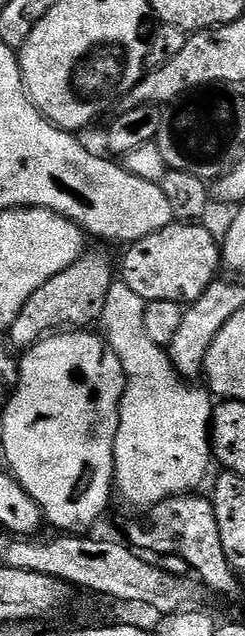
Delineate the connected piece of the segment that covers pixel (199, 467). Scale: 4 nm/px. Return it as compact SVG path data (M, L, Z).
M121 279L111 282L109 295L105 299L105 311L101 318L102 332L111 350L121 359L121 367L127 376L127 389L119 404L119 426L115 440L115 484L114 492L119 493L140 511L161 503L170 497L190 494L203 481L207 468L213 465L213 454L209 440L213 397L206 388L194 389L194 384L185 383L175 370L164 346L153 343L145 335L145 307L147 302L134 293Z

